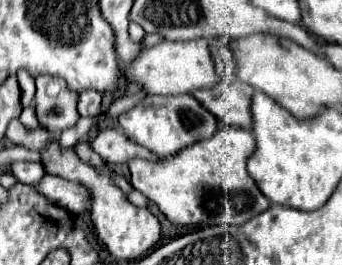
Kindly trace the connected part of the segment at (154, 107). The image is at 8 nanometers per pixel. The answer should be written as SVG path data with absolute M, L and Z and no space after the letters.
M147 95L133 109L119 115L119 125L131 141L147 147L159 157L177 153L183 147L213 135L219 127L217 119L203 109L193 95Z

